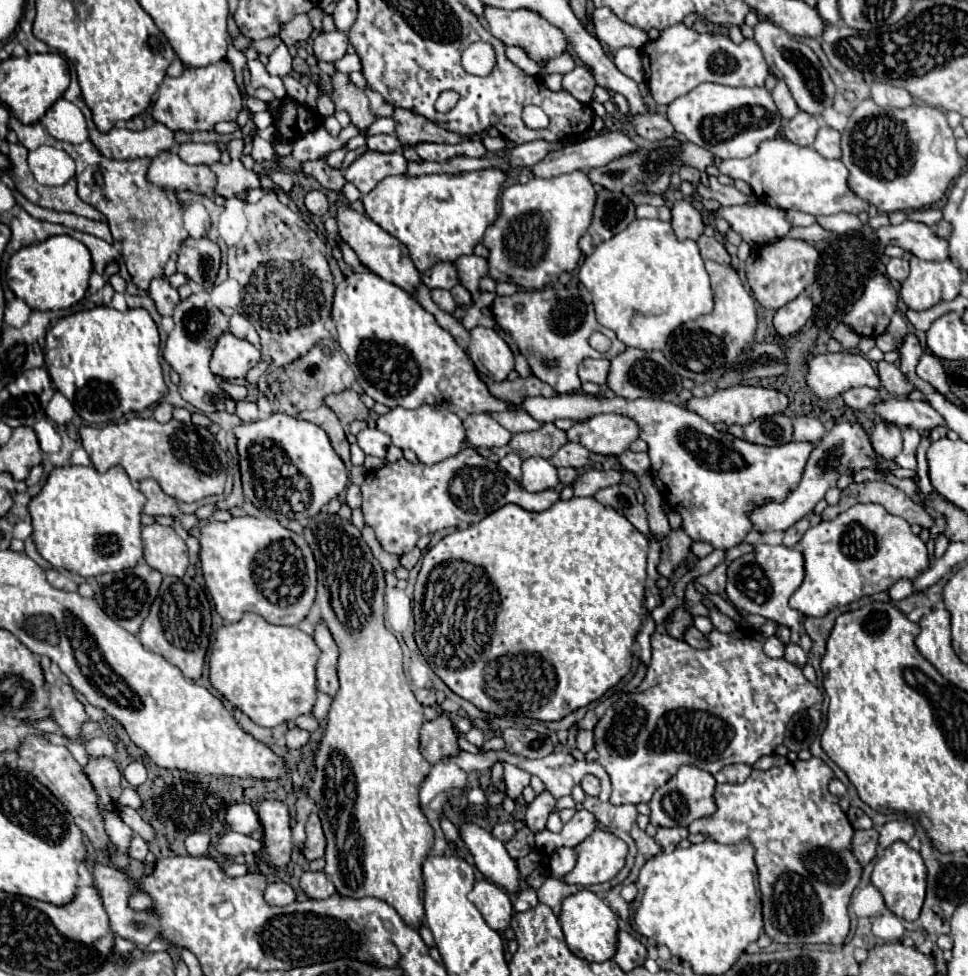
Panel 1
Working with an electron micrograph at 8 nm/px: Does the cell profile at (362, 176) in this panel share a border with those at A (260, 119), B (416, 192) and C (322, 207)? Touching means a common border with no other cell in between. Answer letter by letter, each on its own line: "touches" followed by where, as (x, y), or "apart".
A: apart
B: touches (380, 181)
C: apart

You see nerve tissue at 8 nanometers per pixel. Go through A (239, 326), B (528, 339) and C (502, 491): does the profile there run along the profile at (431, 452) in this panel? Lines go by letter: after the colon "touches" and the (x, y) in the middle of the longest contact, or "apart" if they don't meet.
A: apart
B: apart
C: touches (443, 459)

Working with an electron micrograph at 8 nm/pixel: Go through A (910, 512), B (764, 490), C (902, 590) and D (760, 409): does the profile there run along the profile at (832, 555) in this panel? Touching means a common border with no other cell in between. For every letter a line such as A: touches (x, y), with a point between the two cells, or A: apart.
A: touches (873, 503)
B: apart
C: touches (898, 580)
D: apart

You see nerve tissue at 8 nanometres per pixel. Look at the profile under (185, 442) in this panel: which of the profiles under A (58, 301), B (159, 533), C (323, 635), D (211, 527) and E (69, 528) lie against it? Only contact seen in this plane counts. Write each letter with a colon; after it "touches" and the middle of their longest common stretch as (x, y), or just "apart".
A: apart
B: apart
C: apart
D: apart
E: touches (116, 465)

